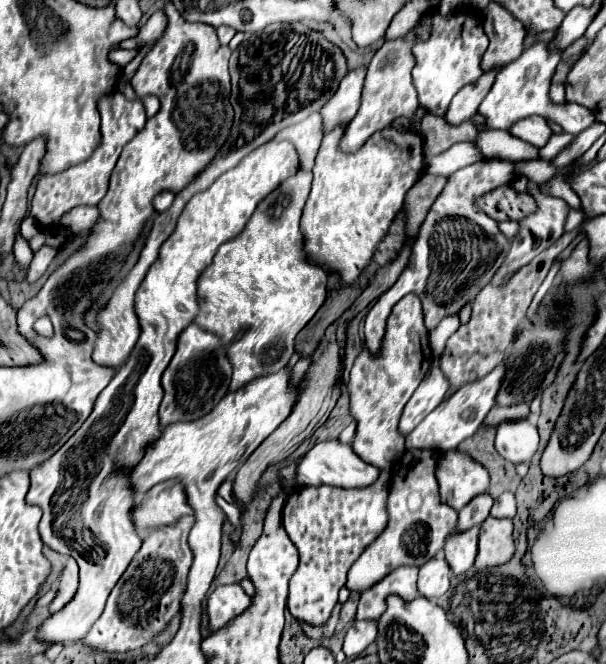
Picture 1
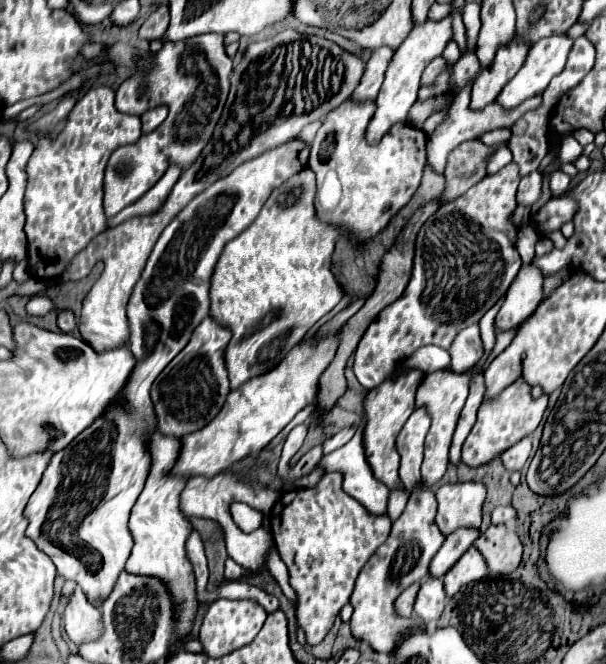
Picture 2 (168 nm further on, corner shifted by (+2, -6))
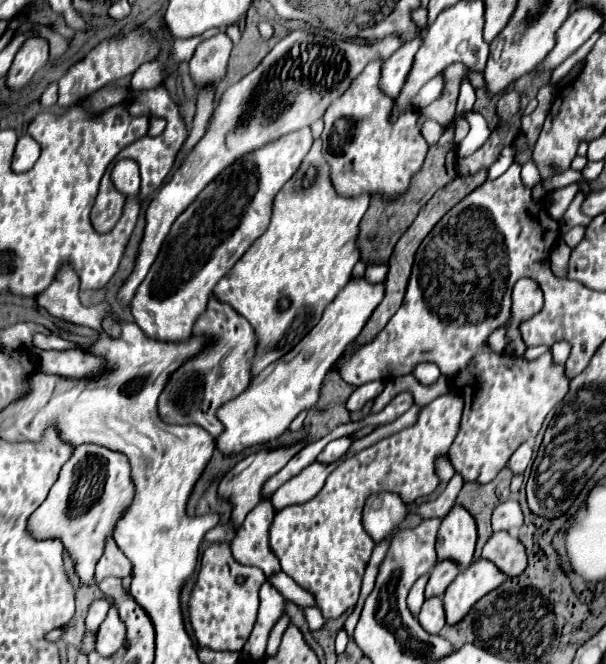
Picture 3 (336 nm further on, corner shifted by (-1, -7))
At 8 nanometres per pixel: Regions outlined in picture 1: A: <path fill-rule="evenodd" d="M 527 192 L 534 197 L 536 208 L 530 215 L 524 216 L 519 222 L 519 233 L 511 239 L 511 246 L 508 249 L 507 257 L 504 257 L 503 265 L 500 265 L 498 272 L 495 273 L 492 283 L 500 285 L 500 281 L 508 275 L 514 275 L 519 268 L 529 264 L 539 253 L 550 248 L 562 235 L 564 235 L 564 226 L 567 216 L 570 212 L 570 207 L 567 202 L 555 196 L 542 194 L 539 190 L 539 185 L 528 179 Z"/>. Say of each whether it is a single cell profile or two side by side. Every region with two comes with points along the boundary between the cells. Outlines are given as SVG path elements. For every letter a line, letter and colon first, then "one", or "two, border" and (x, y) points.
A: one

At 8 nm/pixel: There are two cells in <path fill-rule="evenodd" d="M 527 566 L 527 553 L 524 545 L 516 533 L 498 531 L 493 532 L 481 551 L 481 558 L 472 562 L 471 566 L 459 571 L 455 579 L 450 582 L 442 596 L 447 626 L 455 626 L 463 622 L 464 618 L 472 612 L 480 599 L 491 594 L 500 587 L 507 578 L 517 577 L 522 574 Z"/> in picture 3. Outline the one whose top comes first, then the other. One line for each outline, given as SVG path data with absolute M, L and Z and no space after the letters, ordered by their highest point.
M493 532L481 551L481 558L492 562L507 578L522 574L527 566L527 553L516 533Z
M482 558L459 571L442 596L447 626L463 622L480 599L507 581L507 575Z

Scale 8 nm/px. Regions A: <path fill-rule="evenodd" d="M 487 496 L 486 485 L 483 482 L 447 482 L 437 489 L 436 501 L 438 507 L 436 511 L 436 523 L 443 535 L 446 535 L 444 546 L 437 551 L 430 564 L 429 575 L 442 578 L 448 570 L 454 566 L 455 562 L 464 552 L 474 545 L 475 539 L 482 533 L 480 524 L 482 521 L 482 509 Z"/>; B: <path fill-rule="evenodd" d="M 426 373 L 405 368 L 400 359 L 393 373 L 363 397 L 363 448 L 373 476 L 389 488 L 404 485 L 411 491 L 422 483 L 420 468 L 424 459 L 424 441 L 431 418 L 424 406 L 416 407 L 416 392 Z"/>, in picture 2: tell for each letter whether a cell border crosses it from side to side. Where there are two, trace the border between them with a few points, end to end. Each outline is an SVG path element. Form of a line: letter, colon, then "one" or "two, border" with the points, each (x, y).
A: two, border (479, 527), (461, 526), (446, 535)
B: two, border (415, 406), (402, 425), (395, 440), (395, 446), (399, 454), (398, 474), (403, 484)

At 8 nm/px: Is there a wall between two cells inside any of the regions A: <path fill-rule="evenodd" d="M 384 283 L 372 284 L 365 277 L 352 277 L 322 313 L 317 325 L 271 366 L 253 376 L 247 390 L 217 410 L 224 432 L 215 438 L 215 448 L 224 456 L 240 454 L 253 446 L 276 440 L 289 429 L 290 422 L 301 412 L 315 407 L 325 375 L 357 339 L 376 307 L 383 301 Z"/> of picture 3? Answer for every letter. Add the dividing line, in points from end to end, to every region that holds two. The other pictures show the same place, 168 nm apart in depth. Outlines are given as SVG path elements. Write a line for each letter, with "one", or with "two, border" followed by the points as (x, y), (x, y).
A: one

